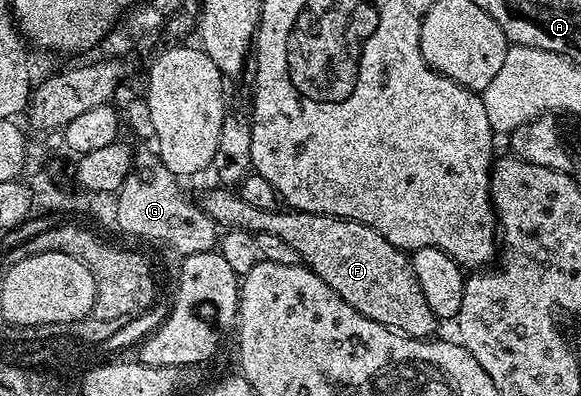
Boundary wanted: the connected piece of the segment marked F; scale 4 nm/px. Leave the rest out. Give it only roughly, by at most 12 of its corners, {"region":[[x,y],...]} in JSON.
{"region":[[215,188],[221,230],[278,235],[354,311],[428,339],[409,254],[374,227],[250,207]]}

